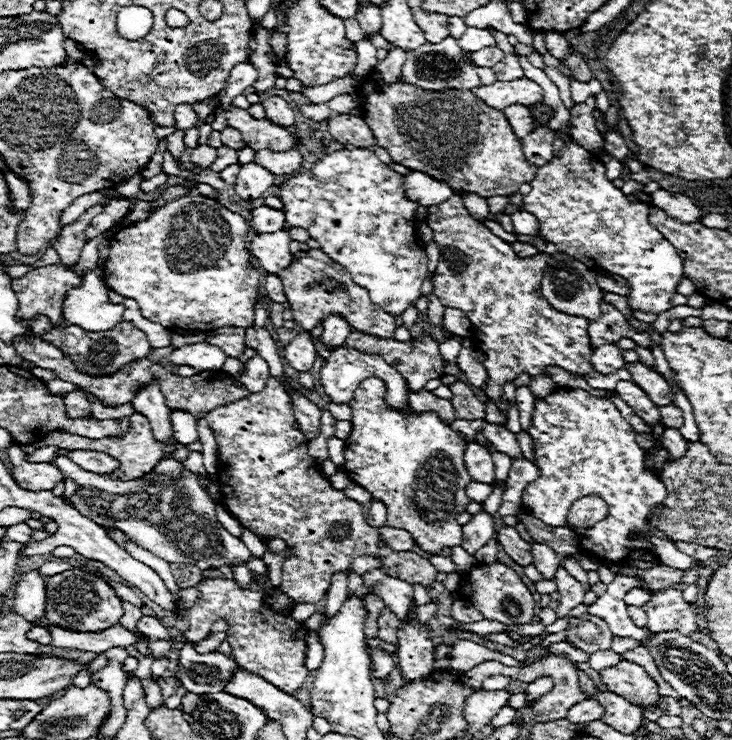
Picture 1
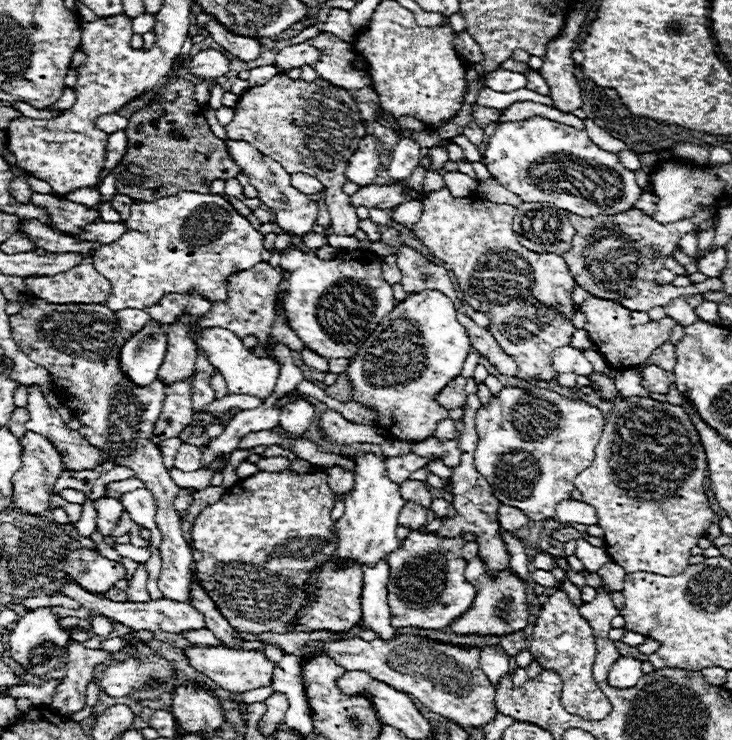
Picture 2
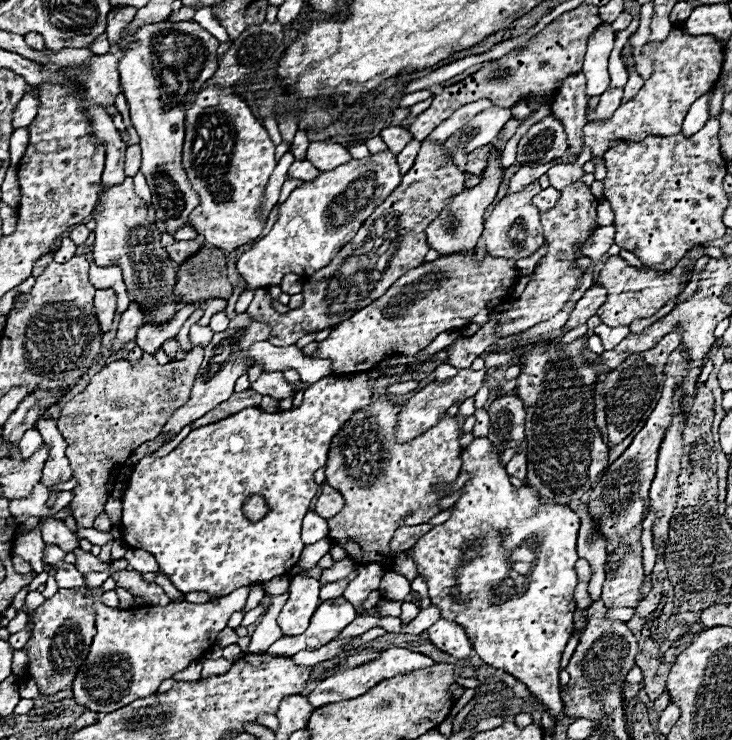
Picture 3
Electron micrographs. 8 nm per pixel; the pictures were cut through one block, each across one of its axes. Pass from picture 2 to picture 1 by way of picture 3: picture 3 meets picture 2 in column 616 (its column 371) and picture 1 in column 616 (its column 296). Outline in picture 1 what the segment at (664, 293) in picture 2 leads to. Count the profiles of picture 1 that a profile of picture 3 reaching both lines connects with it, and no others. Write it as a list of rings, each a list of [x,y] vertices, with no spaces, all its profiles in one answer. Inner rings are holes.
[[[608,302],[600,304],[602,314],[600,318],[592,320],[588,324],[588,334],[592,336],[592,348],[598,348],[600,344],[610,344],[620,338],[632,338],[634,328],[628,324],[628,320]]]

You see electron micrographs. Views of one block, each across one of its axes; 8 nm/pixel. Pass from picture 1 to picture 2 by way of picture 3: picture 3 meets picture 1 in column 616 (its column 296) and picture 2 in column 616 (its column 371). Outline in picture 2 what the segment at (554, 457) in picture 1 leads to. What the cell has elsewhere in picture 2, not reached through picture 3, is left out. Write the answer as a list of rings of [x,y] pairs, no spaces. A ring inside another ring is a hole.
[[[592,372],[588,376],[590,380],[590,388],[594,388],[602,400],[612,400],[616,402],[616,398],[620,396],[620,392],[616,390],[616,384],[614,384],[614,376],[606,376],[606,374],[598,374],[598,372]]]

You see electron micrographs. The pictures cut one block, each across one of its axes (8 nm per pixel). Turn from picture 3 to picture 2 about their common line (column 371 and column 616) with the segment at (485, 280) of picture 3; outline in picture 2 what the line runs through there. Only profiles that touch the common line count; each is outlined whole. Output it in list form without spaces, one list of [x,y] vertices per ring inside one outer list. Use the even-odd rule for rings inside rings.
[[[590,294],[584,302],[584,306],[580,308],[580,312],[588,320],[584,330],[590,334],[596,350],[616,370],[626,370],[626,368],[640,366],[658,346],[662,346],[664,342],[670,340],[670,330],[672,330],[672,326],[676,326],[676,322],[668,316],[662,318],[662,320],[656,320],[656,322],[650,320],[642,326],[632,326],[628,308],[620,308],[620,304],[612,304],[610,300],[600,300],[600,298],[594,298]]]

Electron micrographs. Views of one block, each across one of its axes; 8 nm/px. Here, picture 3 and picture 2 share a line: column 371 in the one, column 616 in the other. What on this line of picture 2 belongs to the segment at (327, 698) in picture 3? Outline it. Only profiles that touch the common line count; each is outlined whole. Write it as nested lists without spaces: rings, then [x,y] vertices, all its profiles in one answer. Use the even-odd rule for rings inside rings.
[[[620,656],[616,660],[616,664],[610,668],[608,672],[608,684],[612,684],[614,688],[632,688],[636,686],[638,678],[642,676],[642,662],[628,658],[628,656]]]

